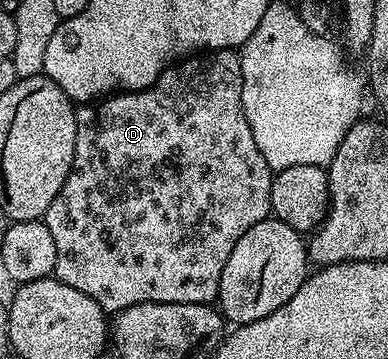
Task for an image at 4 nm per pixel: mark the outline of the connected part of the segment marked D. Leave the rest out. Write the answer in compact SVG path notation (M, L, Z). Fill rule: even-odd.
M219 48L217 50L207 51L205 54L195 54L189 58L183 59L181 62L175 62L169 68L165 68L158 77L158 81L150 88L144 88L141 92L123 92L121 94L111 95L109 98L103 99L101 102L86 102L77 109L76 112L76 150L74 151L74 161L70 167L68 178L64 182L64 186L60 186L60 194L56 194L56 198L52 202L52 206L48 206L44 217L48 230L52 230L52 239L56 242L56 254L58 261L53 270L53 275L57 279L63 280L68 286L72 286L76 290L80 290L84 294L91 296L94 301L101 306L107 313L117 314L124 308L131 308L133 304L210 304L218 295L218 287L220 286L220 278L224 266L228 262L228 258L232 254L232 250L236 246L236 242L248 231L252 226L256 226L261 220L267 219L271 215L270 210L270 181L272 179L272 170L268 166L268 162L264 158L264 154L260 154L260 146L256 146L256 138L252 138L252 126L248 126L248 118L244 114L244 106L242 105L242 58L237 51L228 48Z

